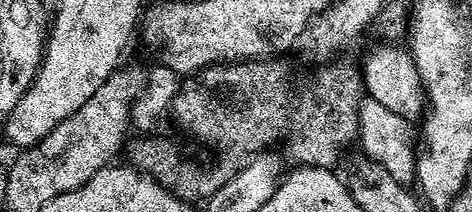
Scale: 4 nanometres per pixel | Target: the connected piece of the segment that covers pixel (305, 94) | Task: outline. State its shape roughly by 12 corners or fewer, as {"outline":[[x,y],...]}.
{"outline":[[281,57],[203,66],[172,118],[253,156],[337,167],[358,138],[359,67],[297,90]]}

